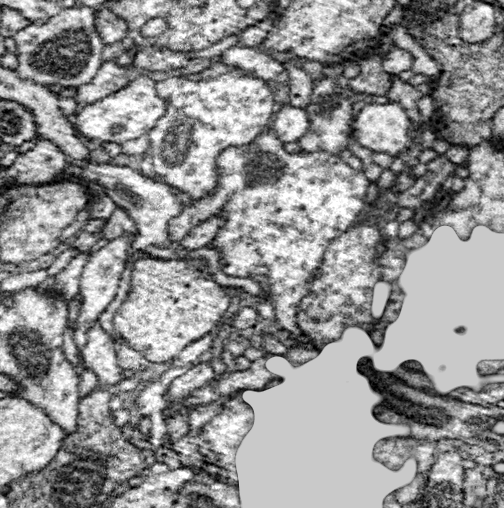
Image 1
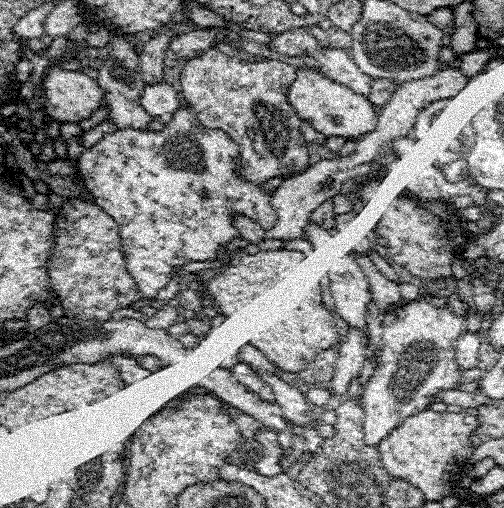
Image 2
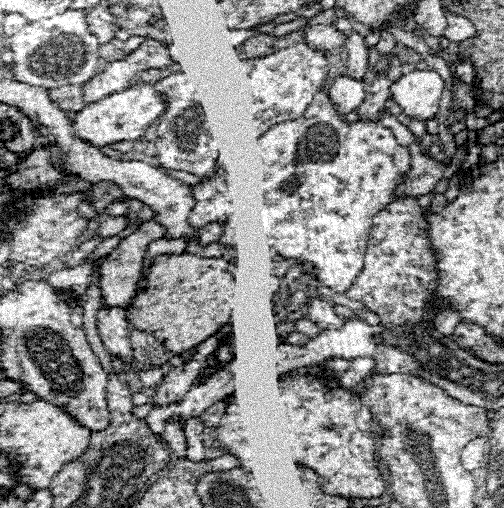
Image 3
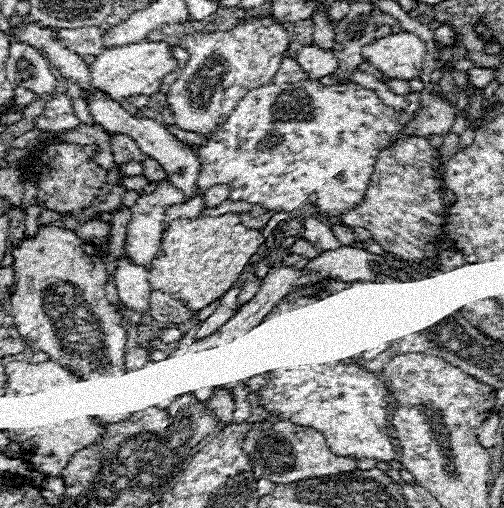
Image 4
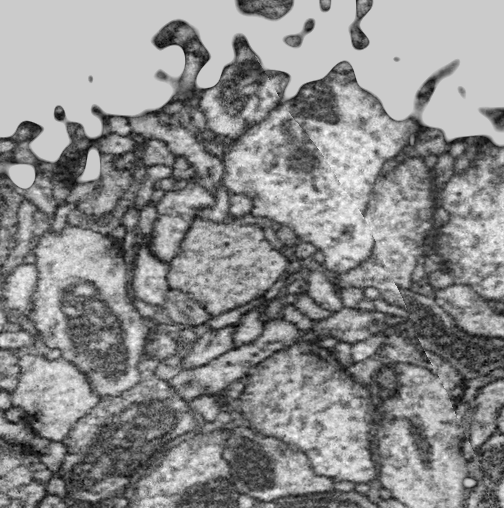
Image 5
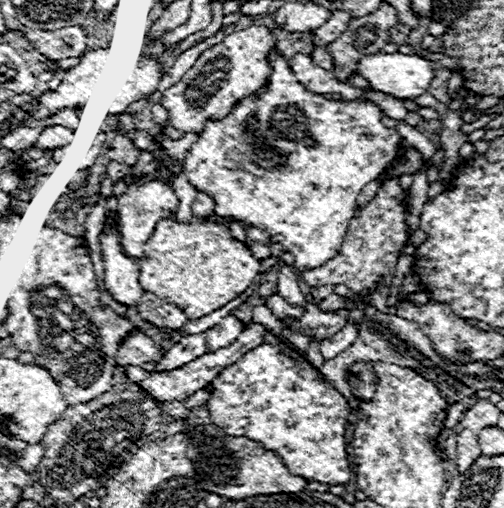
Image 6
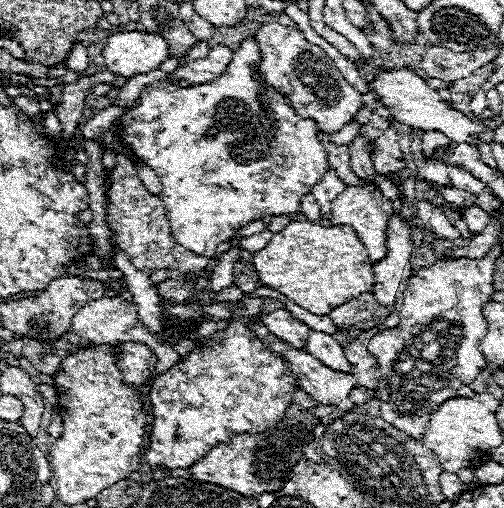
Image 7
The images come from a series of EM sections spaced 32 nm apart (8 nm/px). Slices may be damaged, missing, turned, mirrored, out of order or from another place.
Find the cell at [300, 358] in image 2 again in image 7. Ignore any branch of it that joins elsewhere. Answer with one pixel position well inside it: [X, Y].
[320, 268]

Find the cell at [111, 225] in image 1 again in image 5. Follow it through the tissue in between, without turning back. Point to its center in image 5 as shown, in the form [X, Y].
[182, 171]

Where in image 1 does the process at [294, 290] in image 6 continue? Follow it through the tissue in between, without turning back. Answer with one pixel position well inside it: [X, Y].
[277, 348]

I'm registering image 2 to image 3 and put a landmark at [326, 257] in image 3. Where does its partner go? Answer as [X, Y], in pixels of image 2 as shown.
[164, 262]

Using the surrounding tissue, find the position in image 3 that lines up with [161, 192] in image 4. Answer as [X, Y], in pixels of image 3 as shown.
[146, 229]

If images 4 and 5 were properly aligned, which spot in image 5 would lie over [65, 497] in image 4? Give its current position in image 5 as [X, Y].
[64, 465]

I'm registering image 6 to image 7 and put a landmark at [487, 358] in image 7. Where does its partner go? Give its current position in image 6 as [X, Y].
[5, 322]

